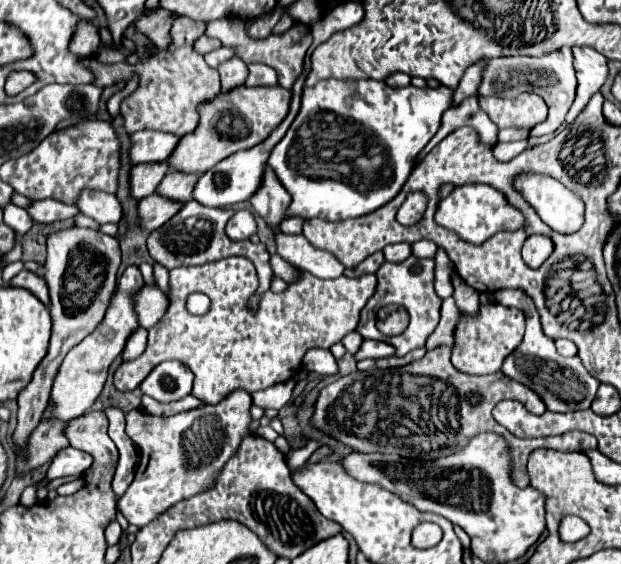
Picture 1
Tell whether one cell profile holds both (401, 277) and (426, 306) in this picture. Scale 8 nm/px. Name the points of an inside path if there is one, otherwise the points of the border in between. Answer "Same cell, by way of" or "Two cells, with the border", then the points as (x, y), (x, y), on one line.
Same cell, by way of (422, 299)

